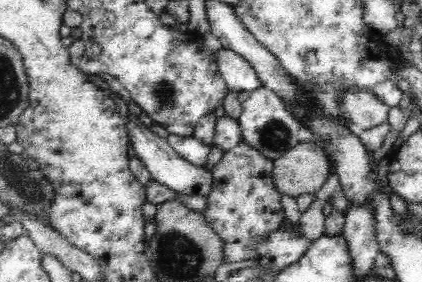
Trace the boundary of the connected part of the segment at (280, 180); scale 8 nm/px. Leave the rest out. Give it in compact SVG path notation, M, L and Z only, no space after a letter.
M299 142L273 164L273 184L281 195L297 198L321 189L329 175L329 157L313 142Z

